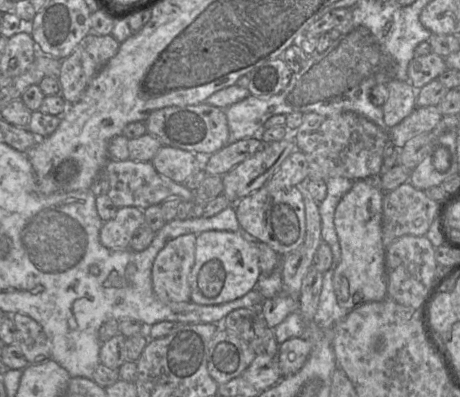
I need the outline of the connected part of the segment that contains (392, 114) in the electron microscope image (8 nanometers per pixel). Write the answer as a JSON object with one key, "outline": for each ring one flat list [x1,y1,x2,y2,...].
{"outline":[[392,79,386,83,388,99,382,106,384,121,388,129,408,117,417,107,417,90,409,81]]}

